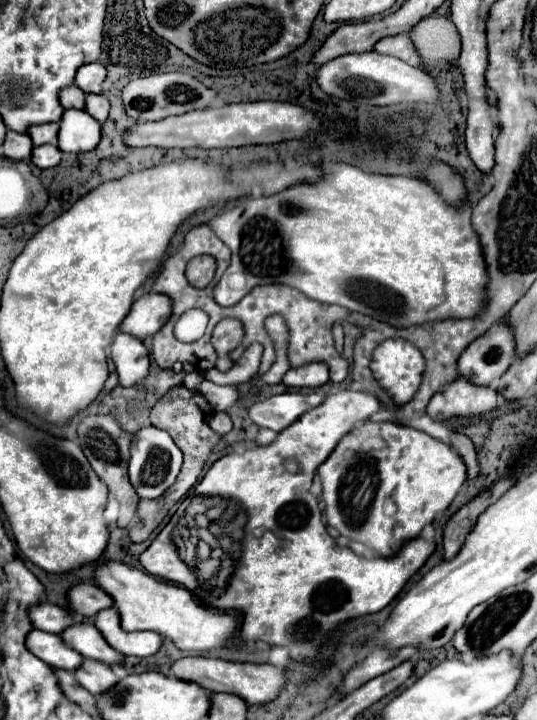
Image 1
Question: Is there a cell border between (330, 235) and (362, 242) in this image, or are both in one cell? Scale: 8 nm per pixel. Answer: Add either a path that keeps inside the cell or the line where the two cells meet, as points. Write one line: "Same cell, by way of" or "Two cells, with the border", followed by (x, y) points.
Same cell, by way of (346, 235)

